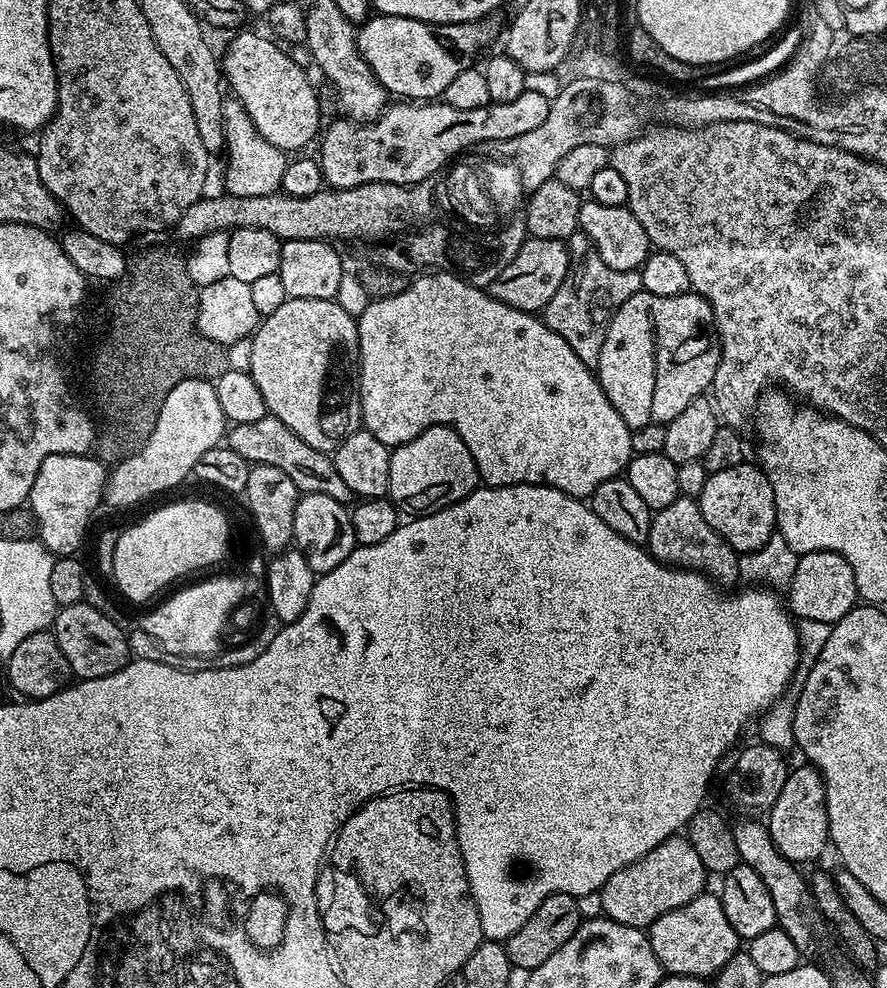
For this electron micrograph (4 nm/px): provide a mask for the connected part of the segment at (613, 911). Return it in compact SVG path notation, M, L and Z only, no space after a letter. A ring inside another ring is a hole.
M677 834L650 850L650 854L638 858L638 862L615 872L604 883L600 889L602 910L608 919L622 922L622 926L647 929L662 914L690 902L705 891L704 879L706 873L702 858L698 858L698 850L694 850L683 835Z

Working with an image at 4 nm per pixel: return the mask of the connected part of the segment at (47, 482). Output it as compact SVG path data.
M54 454L38 466L38 478L34 478L28 504L36 515L35 527L36 524L40 527L38 539L54 557L63 558L79 553L88 519L96 507L101 507L105 483L105 465L92 454Z

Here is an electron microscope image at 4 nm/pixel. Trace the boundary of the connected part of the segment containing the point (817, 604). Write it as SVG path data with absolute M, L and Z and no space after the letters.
M834 551L803 553L793 565L786 589L789 611L800 620L820 621L835 624L858 602L859 592L854 582L854 572L846 558Z

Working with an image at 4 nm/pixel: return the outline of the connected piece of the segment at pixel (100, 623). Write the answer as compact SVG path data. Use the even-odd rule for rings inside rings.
M83 602L78 604L65 604L57 611L54 621L54 635L62 654L66 654L66 662L72 667L72 676L81 680L102 678L106 674L114 674L124 667L130 659L130 649L125 629L119 628L117 621L106 617L94 607Z

